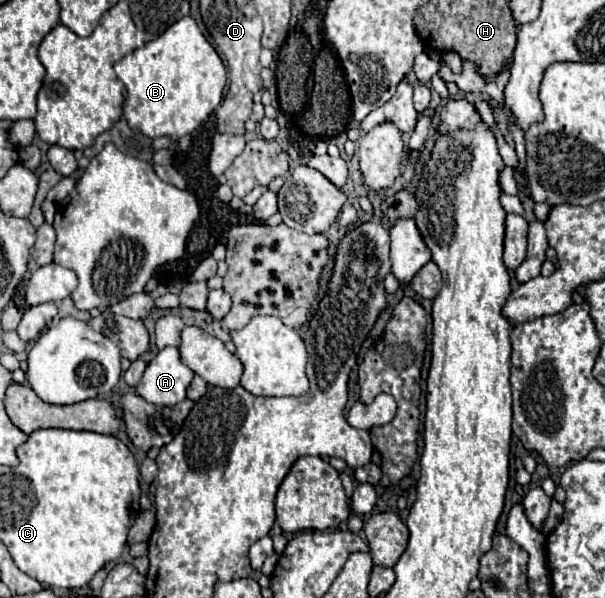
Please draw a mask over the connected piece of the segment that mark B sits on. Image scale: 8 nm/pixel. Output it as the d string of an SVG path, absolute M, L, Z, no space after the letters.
M184 16L156 40L126 54L114 70L128 90L124 102L128 126L148 138L182 138L196 130L220 104L226 86L226 68L192 16Z

